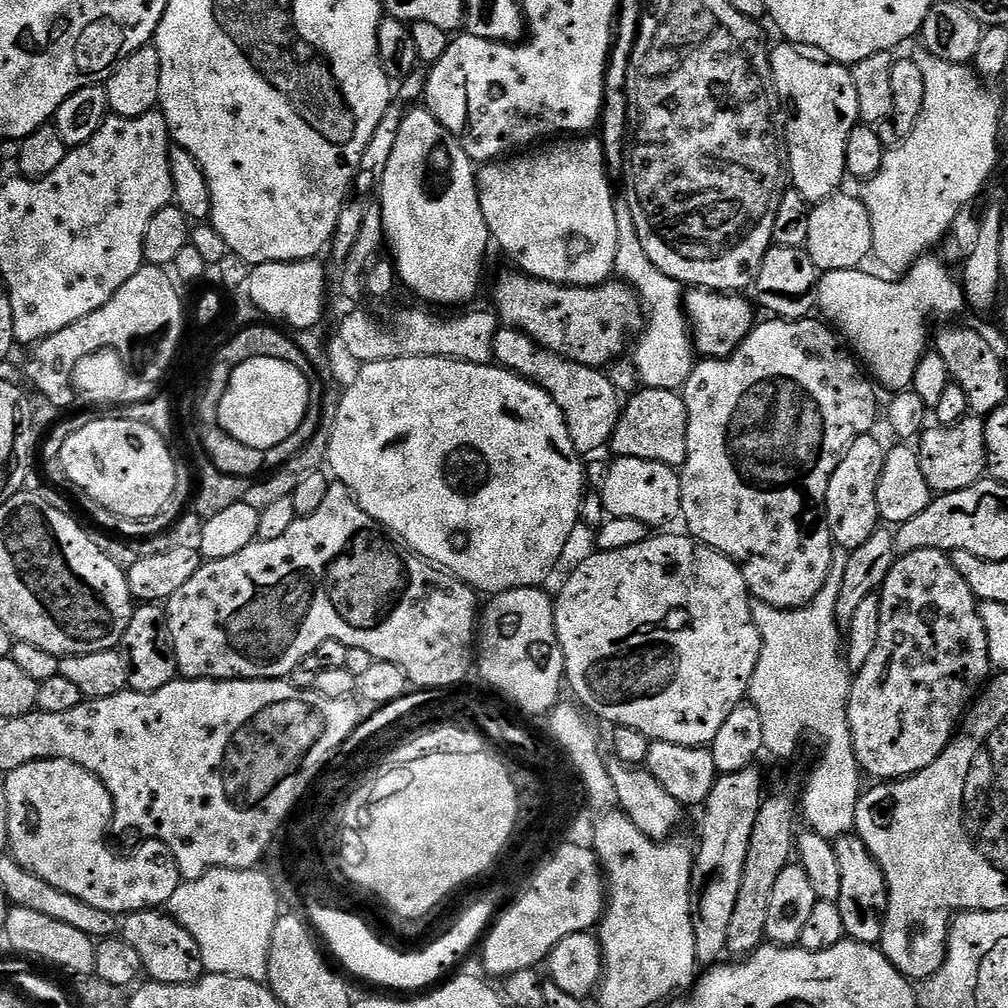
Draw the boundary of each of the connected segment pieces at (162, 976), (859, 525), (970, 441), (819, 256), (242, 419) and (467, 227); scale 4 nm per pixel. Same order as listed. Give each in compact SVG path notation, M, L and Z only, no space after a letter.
M164 910L130 912L122 920L122 938L138 950L149 981L157 984L193 984L205 975L198 942L177 920Z
M875 435L860 436L844 451L844 457L838 462L838 470L830 478L830 486L826 490L824 503L824 519L828 522L828 529L832 535L832 543L838 548L849 550L862 546L876 528L881 527L882 521L878 510L878 482L882 478L882 466L886 455L885 445L875 440Z
M969 414L957 424L930 428L919 437L918 451L922 474L926 477L928 485L932 487L933 493L943 494L954 490L966 490L966 486L974 486L979 480L985 479L988 451L984 420L981 417Z
M841 190L812 208L806 251L817 273L860 268L863 260L872 256L870 214L859 195L847 196L846 192Z
M250 358L246 362L236 364L229 371L228 385L216 411L219 427L223 428L226 434L230 434L230 438L234 438L239 444L254 446L266 454L271 453L271 448L286 443L303 426L304 419L308 416L308 403L313 403L314 400L308 390L288 392L287 386L280 384L280 368L282 369L282 362L278 358Z
M416 106L405 111L402 118L402 130L398 130L398 139L394 141L394 150L390 153L390 162L386 162L386 174L380 180L378 203L382 210L386 248L387 251L392 251L393 257L391 256L391 259L394 261L399 283L401 285L405 284L418 299L425 300L428 304L464 304L480 288L480 275L484 272L484 255L488 252L488 244L490 248L490 237L486 226L486 218L482 218L480 195L476 189L477 175L478 172L474 167L474 162L468 157L459 140L450 135L446 130L446 126L442 126L442 122L438 122L438 118L434 118L434 114L430 114L427 108L423 106Z

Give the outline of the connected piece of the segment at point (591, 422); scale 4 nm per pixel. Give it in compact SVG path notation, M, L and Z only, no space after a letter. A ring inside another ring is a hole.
M500 326L495 336L491 337L491 344L492 359L499 367L540 385L552 395L558 410L562 410L570 438L574 438L574 446L581 454L596 452L603 444L605 447L611 441L620 421L622 396L601 369L562 358L516 328Z

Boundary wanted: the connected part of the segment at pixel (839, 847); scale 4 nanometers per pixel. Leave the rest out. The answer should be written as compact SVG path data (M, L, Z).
M855 831L838 837L833 843L833 850L838 858L839 877L842 880L836 905L838 910L842 910L844 935L860 944L879 945L884 933L884 919L888 913L888 883L884 871L878 866L874 854L866 850L866 842L862 842Z

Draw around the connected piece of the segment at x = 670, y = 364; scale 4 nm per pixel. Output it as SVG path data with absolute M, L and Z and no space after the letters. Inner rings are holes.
M627 199L616 200L614 218L618 222L615 275L636 291L646 317L635 341L636 353L631 353L630 359L638 370L643 387L683 389L694 367L694 341L684 311L685 289L646 258L646 249L642 247L642 238L638 238L638 226L634 226L634 214L630 214Z

